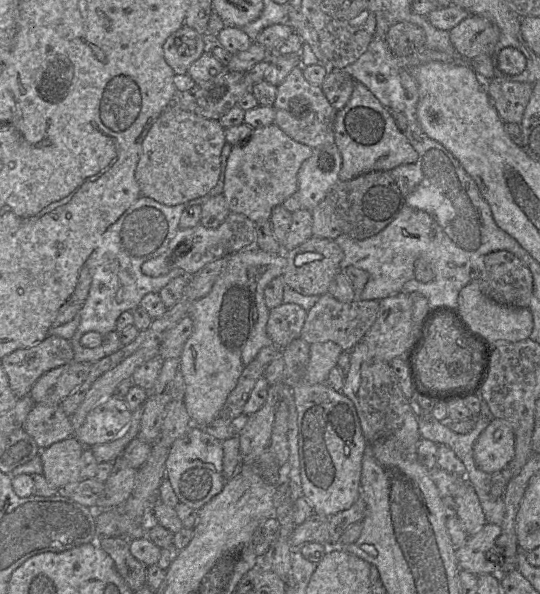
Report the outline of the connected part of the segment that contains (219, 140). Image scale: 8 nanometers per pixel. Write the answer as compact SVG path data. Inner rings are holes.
M171 103L153 122L142 142L142 151L135 170L141 195L168 206L206 195L218 182L221 151L225 143L225 128L221 126L219 120L198 116Z

